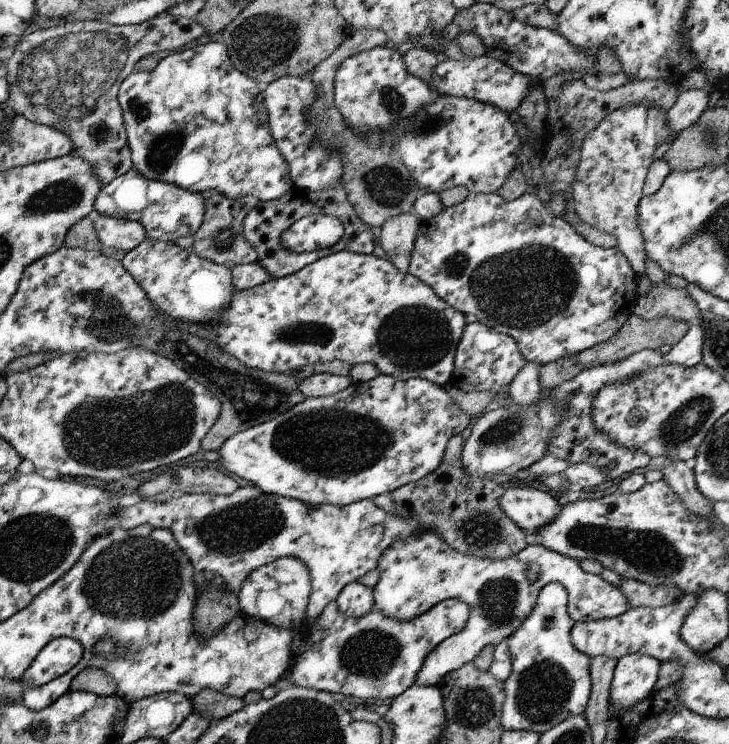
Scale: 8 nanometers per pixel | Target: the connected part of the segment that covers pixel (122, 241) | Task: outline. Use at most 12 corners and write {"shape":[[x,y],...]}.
{"shape":[[94,214],[104,247],[131,251],[148,236],[142,223]]}

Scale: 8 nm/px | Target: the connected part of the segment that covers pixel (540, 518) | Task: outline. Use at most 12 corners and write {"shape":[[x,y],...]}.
{"shape":[[507,486],[502,510],[528,535],[563,507],[548,492]]}

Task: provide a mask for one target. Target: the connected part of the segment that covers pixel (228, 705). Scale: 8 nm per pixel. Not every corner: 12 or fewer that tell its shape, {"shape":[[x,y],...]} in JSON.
{"shape":[[202,689],[193,712],[218,720],[244,707],[237,696]]}

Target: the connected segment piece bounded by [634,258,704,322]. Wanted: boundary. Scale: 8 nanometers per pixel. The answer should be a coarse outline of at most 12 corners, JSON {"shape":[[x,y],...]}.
{"shape":[[645,262],[654,288],[638,297],[640,319],[672,317],[703,316],[688,288],[670,288],[656,263]]}

